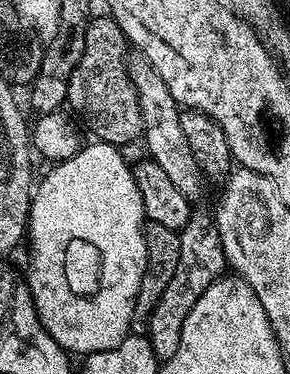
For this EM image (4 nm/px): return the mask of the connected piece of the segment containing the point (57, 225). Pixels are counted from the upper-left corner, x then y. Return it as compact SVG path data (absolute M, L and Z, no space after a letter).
M92 141L92 144L81 146L80 151L69 159L57 162L56 167L44 180L37 182L32 196L32 207L28 211L28 230L26 232L27 242L32 242L32 264L28 267L26 282L32 290L32 304L36 306L36 312L40 318L41 325L58 341L58 345L63 351L71 353L73 356L87 357L114 349L133 330L132 314L136 308L136 294L142 285L142 273L146 269L146 241L144 240L144 206L142 205L142 193L138 193L138 185L132 176L132 167L129 164L120 163L124 155L119 146L111 143Z

